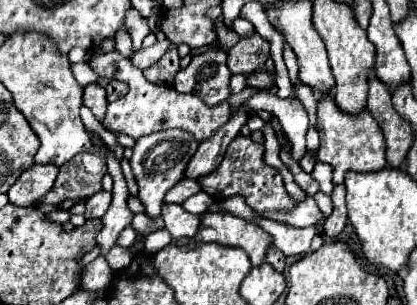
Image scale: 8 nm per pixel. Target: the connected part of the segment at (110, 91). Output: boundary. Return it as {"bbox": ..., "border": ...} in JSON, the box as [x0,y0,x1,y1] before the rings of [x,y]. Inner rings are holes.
{"bbox":[107,80,129,102],"border":[[[113,80],[109,86],[107,86],[107,102],[115,102],[119,100],[121,96],[125,96],[129,92],[129,86],[125,82],[117,82]]]}

